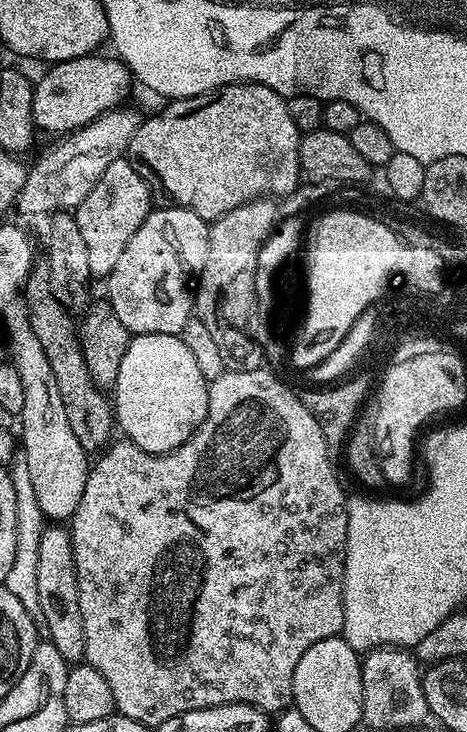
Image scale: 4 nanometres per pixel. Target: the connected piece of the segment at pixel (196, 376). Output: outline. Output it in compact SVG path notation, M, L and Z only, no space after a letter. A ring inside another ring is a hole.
M170 334L133 335L128 341L126 358L122 358L122 366L118 366L118 378L114 385L114 420L125 437L147 452L173 452L178 446L196 433L196 429L208 413L209 381L202 378L202 370L198 370L198 362L194 362L194 354L186 350L180 336Z

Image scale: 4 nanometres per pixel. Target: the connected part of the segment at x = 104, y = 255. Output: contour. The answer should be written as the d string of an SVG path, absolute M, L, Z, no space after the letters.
M121 158L106 166L106 174L98 178L94 190L90 190L90 194L86 194L84 201L75 208L74 215L78 230L82 230L82 238L86 241L93 278L107 278L112 273L122 250L126 250L126 242L134 238L134 230L138 230L153 211L152 196L153 189L138 174L132 161Z

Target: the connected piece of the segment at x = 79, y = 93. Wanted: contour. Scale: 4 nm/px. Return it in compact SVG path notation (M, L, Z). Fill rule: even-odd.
M93 54L74 58L73 60L61 60L53 63L52 68L39 81L35 81L32 93L34 94L34 110L32 111L32 123L36 125L41 133L60 132L56 134L67 134L76 132L82 126L94 122L98 117L111 112L113 108L119 108L125 103L128 91L134 88L132 72L115 55L100 56Z

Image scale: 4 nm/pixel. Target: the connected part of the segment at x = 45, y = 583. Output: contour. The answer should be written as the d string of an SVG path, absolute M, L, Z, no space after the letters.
M64 526L45 527L38 549L38 599L39 607L46 617L49 636L47 643L62 654L69 665L84 660L86 634L82 634L82 610L78 606L78 578L74 570L72 534Z

